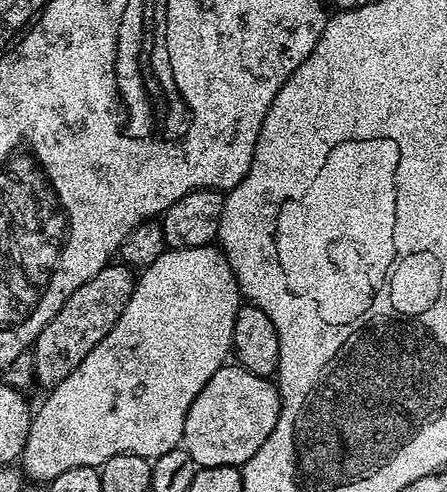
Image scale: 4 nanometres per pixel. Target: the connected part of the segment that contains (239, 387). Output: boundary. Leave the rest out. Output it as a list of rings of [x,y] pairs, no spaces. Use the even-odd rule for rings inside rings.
[[[227,363],[204,383],[204,391],[192,399],[192,407],[188,407],[188,415],[184,419],[184,435],[182,436],[182,445],[192,455],[192,459],[199,467],[207,469],[208,467],[224,467],[225,465],[245,465],[256,451],[272,435],[272,427],[276,427],[276,419],[280,415],[282,398],[278,395],[277,384],[273,380],[252,375],[252,371],[245,369],[243,365],[237,363]]]

